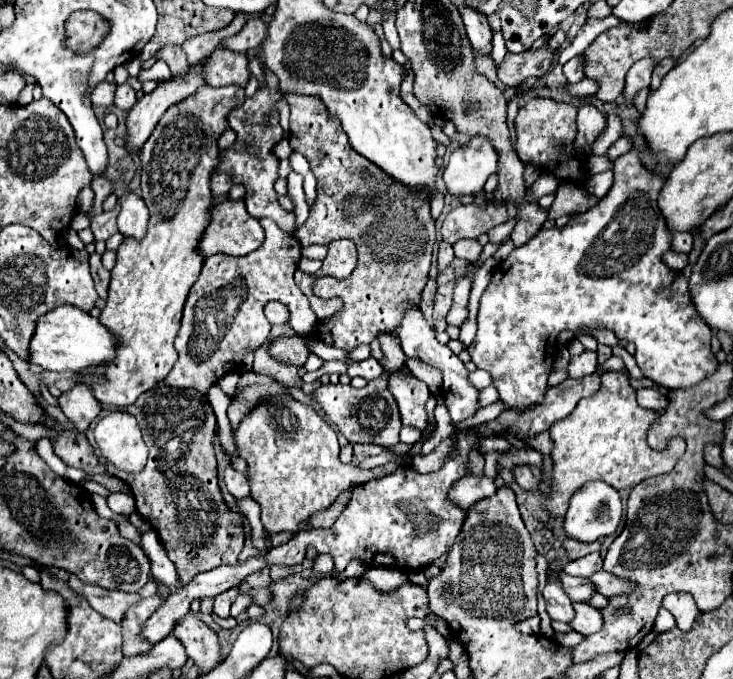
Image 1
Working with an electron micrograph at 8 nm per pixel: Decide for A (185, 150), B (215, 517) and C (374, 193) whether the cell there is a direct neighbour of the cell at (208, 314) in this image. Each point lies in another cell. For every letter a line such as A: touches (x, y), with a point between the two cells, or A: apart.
A: touches (180, 322)
B: touches (185, 388)
C: touches (297, 240)

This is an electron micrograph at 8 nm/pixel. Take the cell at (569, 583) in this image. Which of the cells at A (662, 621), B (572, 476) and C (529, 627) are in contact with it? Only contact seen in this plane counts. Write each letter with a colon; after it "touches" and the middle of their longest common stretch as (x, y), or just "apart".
A: apart
B: apart
C: apart

